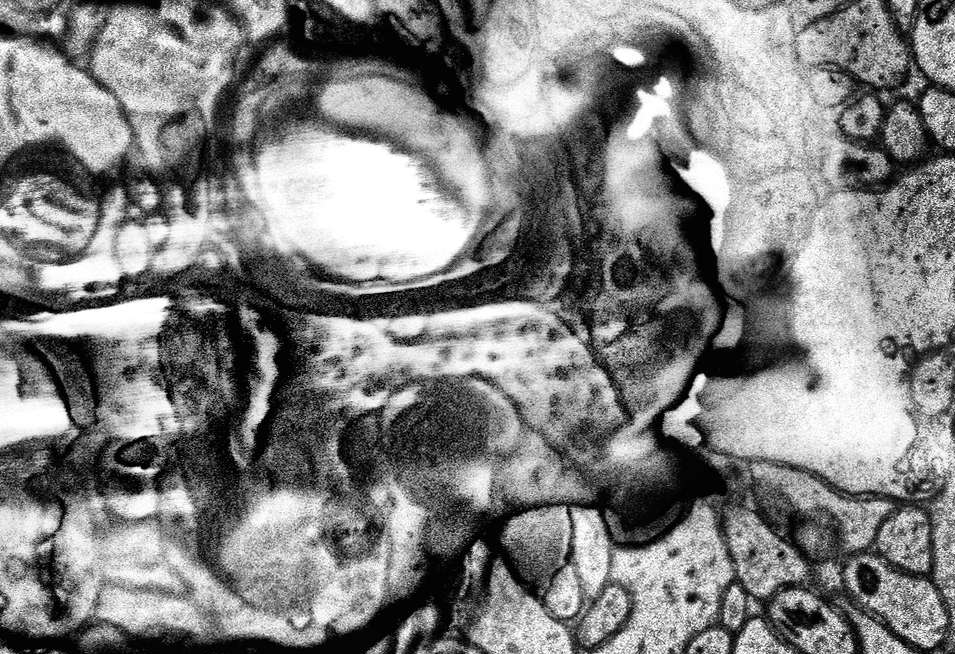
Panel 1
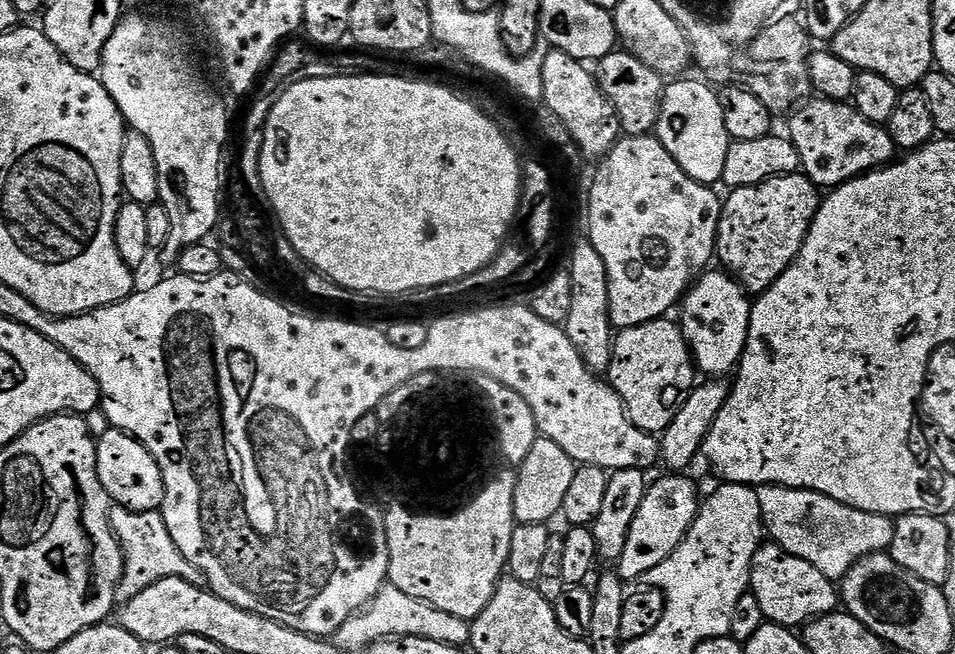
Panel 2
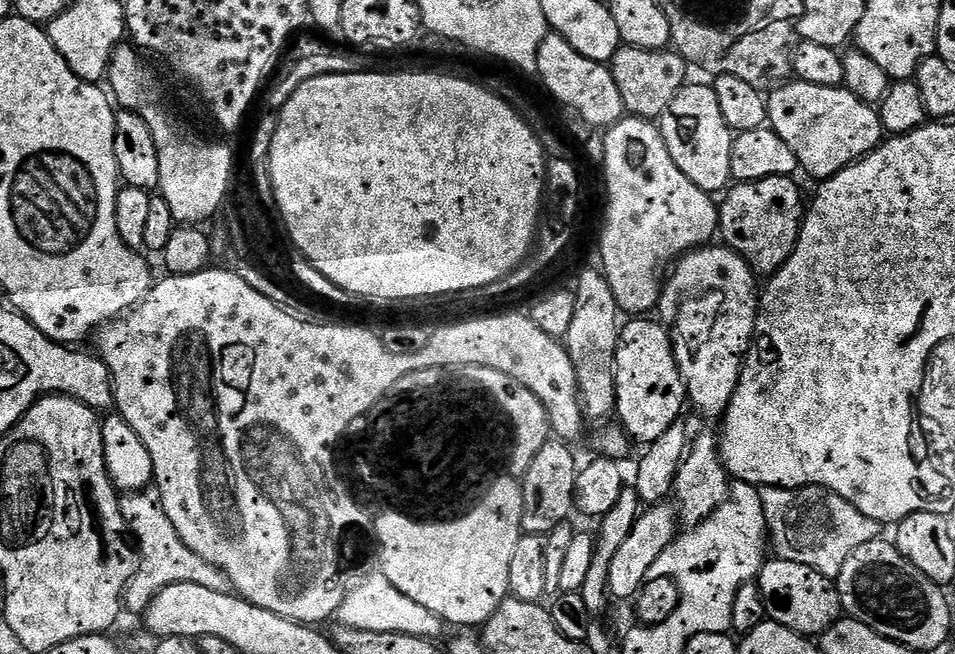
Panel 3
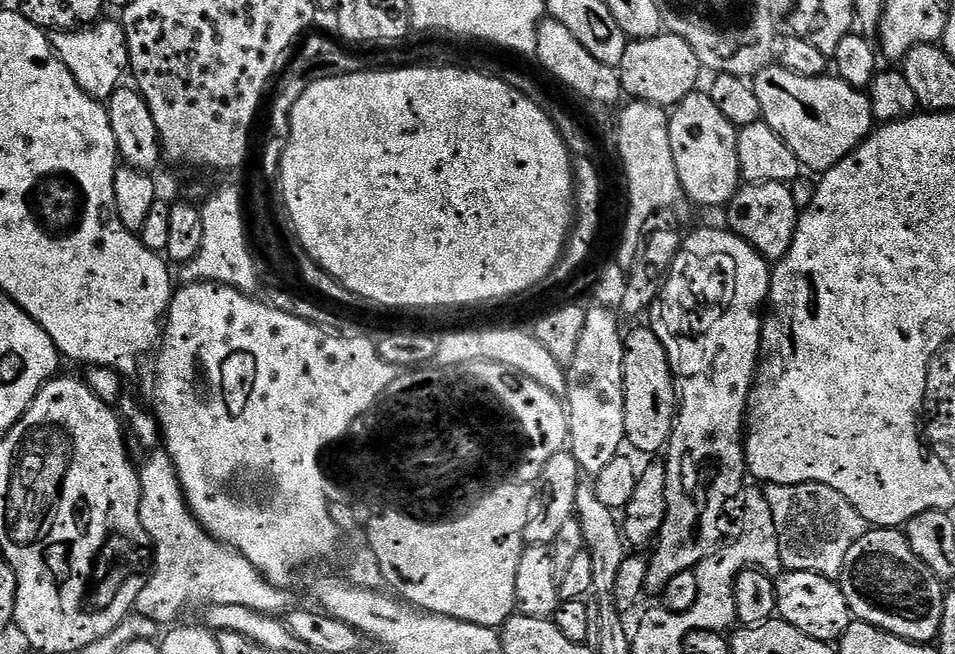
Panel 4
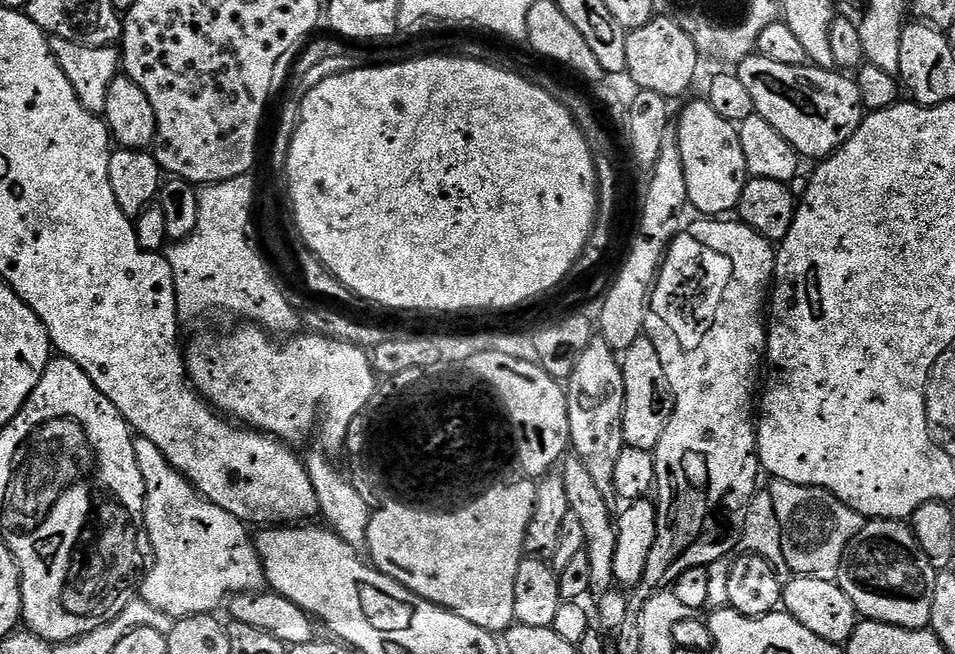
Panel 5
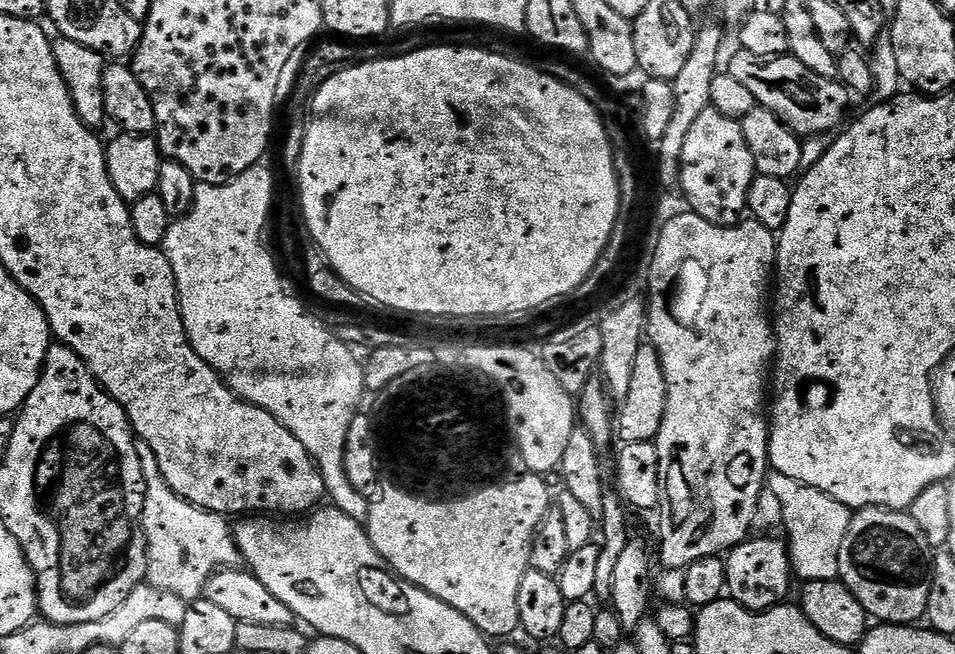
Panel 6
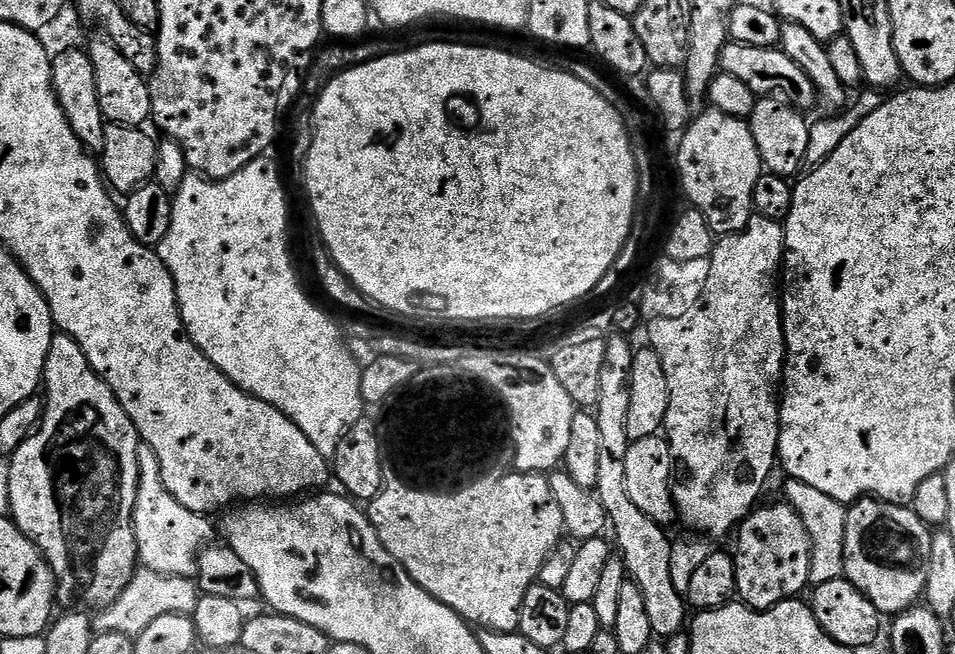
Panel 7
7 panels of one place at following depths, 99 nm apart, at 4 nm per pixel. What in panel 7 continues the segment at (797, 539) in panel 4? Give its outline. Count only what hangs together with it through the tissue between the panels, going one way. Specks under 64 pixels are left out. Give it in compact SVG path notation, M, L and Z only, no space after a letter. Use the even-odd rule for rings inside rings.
M779 466L772 468L764 483L765 489L769 493L776 492L783 484L783 499L798 514L798 518L802 518L806 526L806 534L810 536L812 553L810 554L809 585L815 586L822 582L834 582L841 579L844 576L844 543L846 542L848 508L839 504L834 498L830 498L830 494L822 494L822 490L814 490L814 486L806 486L806 482L786 479L783 468Z

